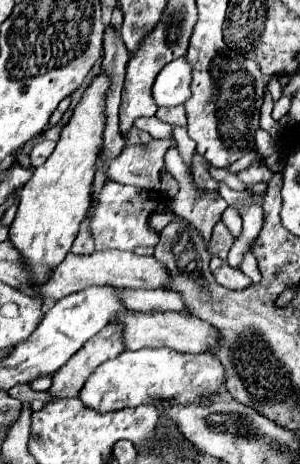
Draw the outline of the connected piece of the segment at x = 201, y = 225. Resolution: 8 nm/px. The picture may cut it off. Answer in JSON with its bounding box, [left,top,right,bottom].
[166,146,228,244]

